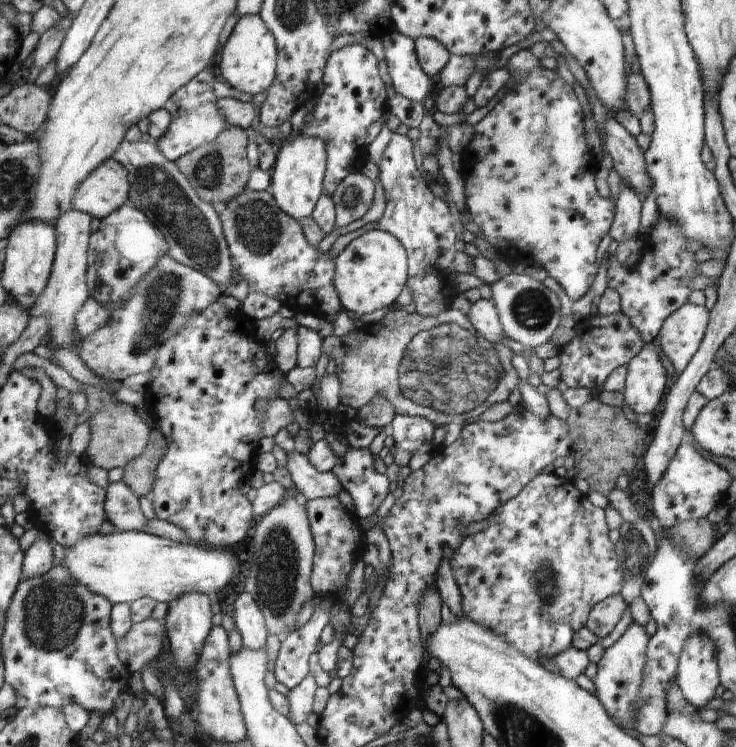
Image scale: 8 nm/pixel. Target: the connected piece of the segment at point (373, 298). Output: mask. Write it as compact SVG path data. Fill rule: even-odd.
M374 229L352 240L336 256L335 287L342 299L344 310L359 315L374 312L376 308L388 308L396 302L406 286L410 274L406 274L406 251L403 243L393 234Z

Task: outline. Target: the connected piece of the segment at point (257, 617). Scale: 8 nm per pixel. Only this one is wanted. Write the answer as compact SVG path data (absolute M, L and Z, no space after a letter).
M248 592L240 594L234 602L233 619L246 648L260 650L268 640L262 613L258 601Z

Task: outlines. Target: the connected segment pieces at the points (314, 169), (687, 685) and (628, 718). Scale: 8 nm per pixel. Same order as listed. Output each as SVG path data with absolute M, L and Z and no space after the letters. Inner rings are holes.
M306 134L298 136L279 147L278 156L271 169L271 186L268 190L274 195L280 210L292 218L302 220L308 218L315 210L319 198L323 194L323 181L326 180L326 149L320 138L312 138Z
M707 632L692 634L679 657L676 684L684 694L686 702L690 702L698 710L704 709L714 698L720 684L718 660L712 641Z
M634 621L628 626L626 632L610 648L607 648L597 665L597 674L593 683L596 687L596 696L607 713L616 722L620 722L624 728L634 728L632 718L636 714L636 704L640 696L640 684L642 684L642 670L646 660L646 649L649 636L642 624Z

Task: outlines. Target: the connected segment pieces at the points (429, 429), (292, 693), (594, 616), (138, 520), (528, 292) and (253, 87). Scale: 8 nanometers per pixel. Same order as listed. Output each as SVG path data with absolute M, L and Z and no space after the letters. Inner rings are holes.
M396 415L387 427L399 451L414 453L425 442L431 442L435 426L418 416Z
M306 674L304 680L289 690L287 699L290 706L290 720L296 725L308 720L312 714L316 681L312 674Z
M614 594L600 601L591 610L586 628L600 638L607 637L622 620L624 610L627 609L627 601L620 594Z
M124 481L110 484L107 515L116 530L142 532L146 528L149 519L144 516L138 499Z
M510 273L490 285L492 302L496 306L502 330L508 338L519 342L524 350L549 343L560 324L560 298L543 282L526 274Z
M246 14L239 17L222 48L220 71L232 88L254 96L271 88L278 72L278 56L278 43L263 18L260 18L259 14Z

